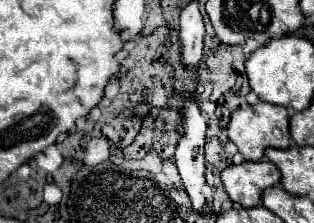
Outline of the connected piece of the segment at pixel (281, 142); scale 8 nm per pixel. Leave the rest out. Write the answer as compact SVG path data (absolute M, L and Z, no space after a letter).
M258 102L254 106L238 108L228 122L228 138L238 146L238 152L246 160L260 160L264 156L264 148L288 148L290 132L288 132L288 110L284 106L274 106L268 102Z

